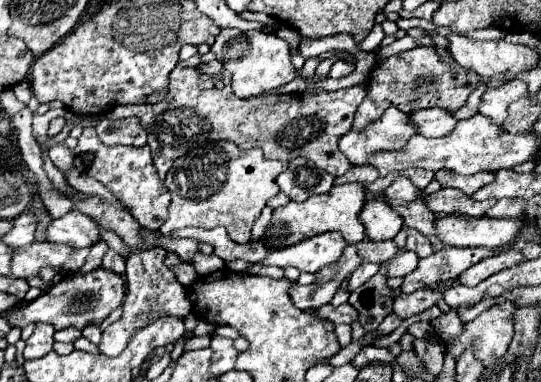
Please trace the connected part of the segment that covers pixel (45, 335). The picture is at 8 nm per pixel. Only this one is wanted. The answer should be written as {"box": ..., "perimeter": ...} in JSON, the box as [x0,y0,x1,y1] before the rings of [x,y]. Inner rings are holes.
{"box":[23,322,55,360],"perimeter":[[[39,322],[35,332],[27,340],[23,358],[33,360],[33,358],[47,356],[51,352],[51,348],[53,348],[53,334],[55,334],[55,328],[51,328],[51,324],[41,324]]]}

